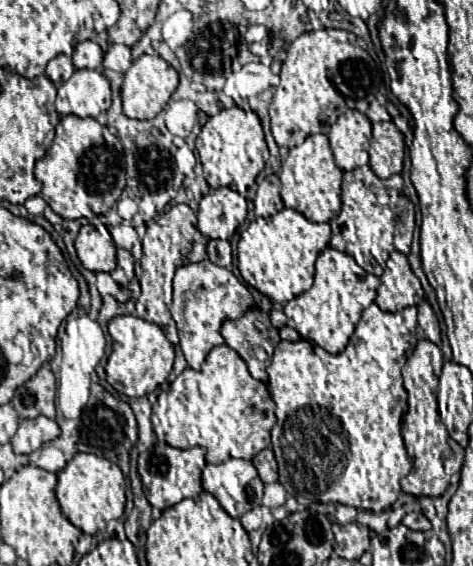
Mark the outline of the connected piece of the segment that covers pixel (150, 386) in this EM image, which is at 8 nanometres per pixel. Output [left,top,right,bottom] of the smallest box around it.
[106,314,174,398]

